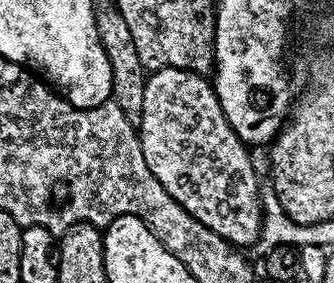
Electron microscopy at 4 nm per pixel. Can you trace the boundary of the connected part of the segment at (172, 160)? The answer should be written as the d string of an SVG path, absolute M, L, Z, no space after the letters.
M161 68L145 81L143 110L139 125L143 158L159 178L163 190L191 214L207 230L215 230L234 246L256 245L261 238L263 223L263 196L257 193L257 172L253 169L250 149L242 145L241 139L231 130L227 118L217 101L213 85L204 75L188 72L182 68Z

